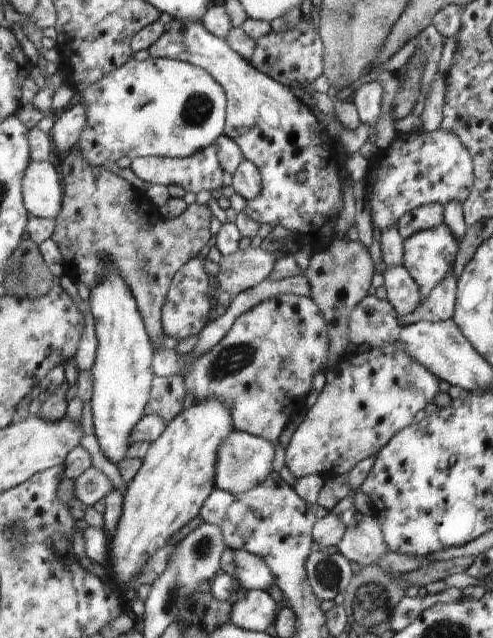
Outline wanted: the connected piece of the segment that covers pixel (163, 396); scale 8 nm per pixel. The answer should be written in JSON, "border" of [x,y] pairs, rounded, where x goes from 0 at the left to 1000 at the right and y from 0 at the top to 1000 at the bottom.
{"border":[[[371,589],[310,591],[306,622],[292,652],[318,649],[335,661],[335,668],[363,652],[371,643],[371,627],[379,621]]]}

